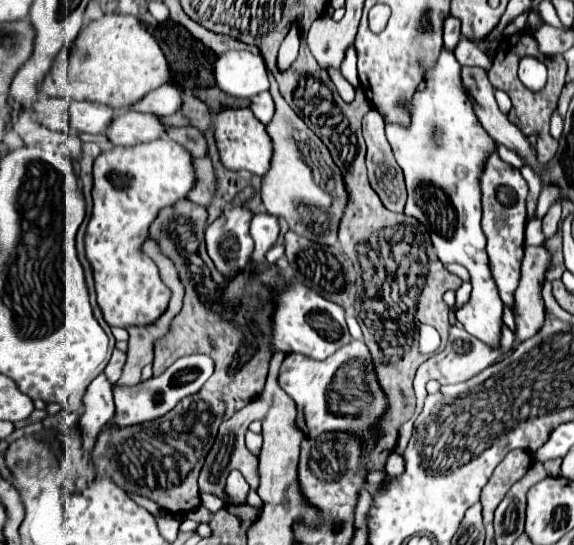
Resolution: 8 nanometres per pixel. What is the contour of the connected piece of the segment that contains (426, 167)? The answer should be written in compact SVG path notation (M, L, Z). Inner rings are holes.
M442 49L440 59L426 73L426 89L416 91L410 101L404 101L404 109L412 119L410 127L388 125L386 137L406 177L408 201L404 213L428 227L434 251L442 263L456 261L470 271L474 289L468 303L458 309L456 319L470 335L496 349L498 337L502 337L504 303L498 297L498 287L494 285L490 261L486 257L480 193L480 177L486 167L486 157L494 151L494 139L482 129L482 123L474 113L474 103L466 89L462 89L460 73L462 67L454 53Z

